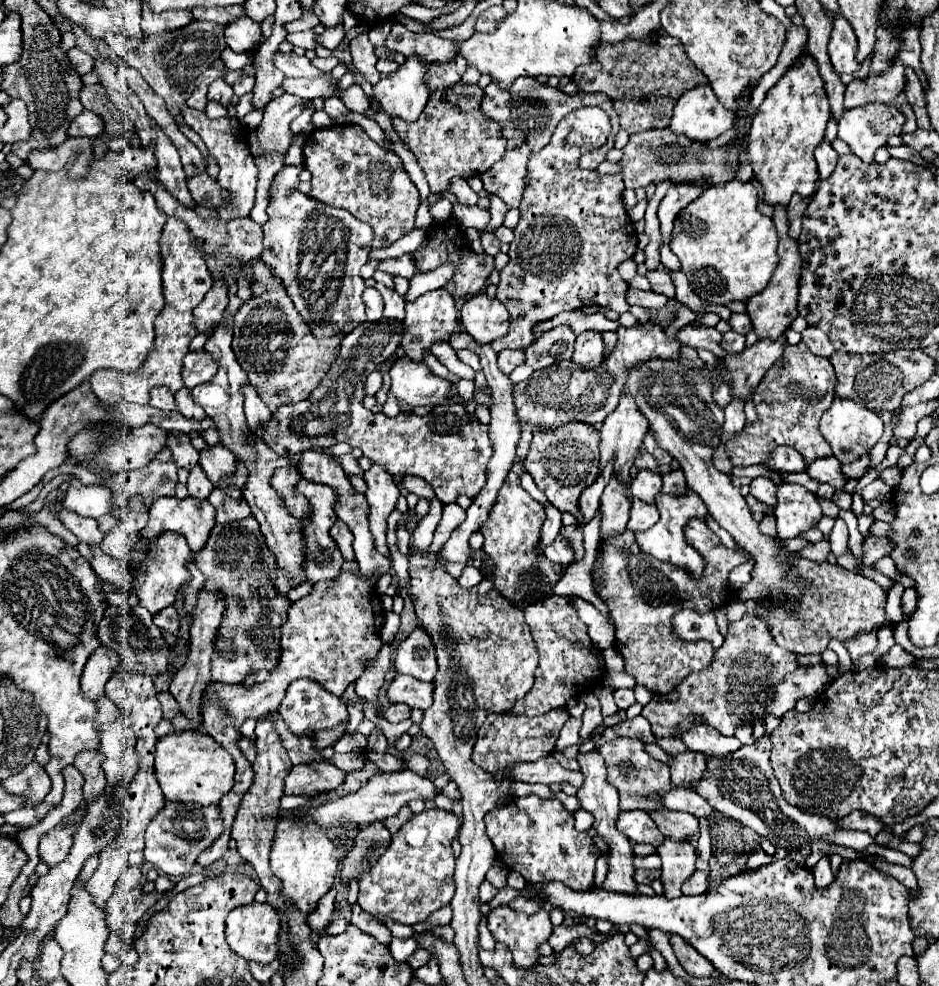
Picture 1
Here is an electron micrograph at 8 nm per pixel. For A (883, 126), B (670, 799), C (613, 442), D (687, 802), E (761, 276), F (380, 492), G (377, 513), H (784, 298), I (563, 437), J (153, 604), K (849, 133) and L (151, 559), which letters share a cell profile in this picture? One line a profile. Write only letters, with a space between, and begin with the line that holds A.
A K
B D
C
E
F G
H
I
J L

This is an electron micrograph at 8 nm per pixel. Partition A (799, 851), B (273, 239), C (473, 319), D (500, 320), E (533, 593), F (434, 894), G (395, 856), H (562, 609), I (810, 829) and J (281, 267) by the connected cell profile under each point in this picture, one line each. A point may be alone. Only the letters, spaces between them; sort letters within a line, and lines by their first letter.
A I
B J
C D
E
F G
H

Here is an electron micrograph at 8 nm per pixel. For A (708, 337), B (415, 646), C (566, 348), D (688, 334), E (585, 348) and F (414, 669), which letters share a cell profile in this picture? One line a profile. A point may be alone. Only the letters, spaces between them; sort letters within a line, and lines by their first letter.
A D
B F
C
E

